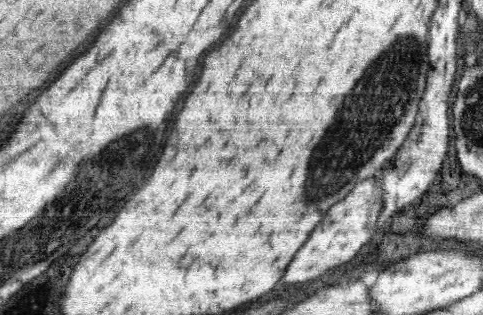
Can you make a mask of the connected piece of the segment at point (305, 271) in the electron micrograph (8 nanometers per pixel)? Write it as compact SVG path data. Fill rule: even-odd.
M377 174L360 181L342 201L330 207L322 223L318 223L310 239L302 245L302 249L294 255L288 269L284 271L284 277L281 279L283 286L310 283L321 275L326 275L330 269L334 270L334 267L344 265L358 256L360 249L368 243L372 233L378 229L378 215L382 211L382 194L379 183L375 181L376 176Z

